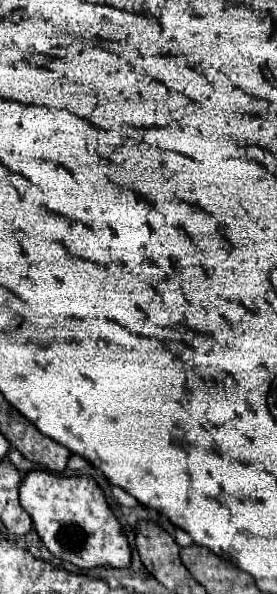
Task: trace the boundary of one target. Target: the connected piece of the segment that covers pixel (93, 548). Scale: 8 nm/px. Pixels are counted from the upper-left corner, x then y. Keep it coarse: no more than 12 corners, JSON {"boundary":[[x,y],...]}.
{"boundary":[[29,472],[21,506],[79,568],[127,568],[131,548],[91,476]]}

